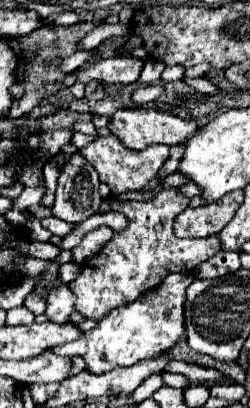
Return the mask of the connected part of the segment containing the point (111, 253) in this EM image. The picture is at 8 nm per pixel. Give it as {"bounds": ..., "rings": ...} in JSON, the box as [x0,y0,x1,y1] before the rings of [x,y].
{"bounds":[72,189,220,321],"rings":[[[174,189],[160,191],[150,201],[102,201],[98,213],[120,211],[128,217],[128,227],[106,243],[106,247],[82,265],[82,273],[72,281],[72,291],[76,291],[76,311],[88,319],[100,321],[114,307],[124,307],[136,301],[142,293],[158,287],[170,273],[192,273],[200,263],[210,259],[220,251],[220,241],[216,237],[206,239],[178,239],[172,231],[172,221],[178,211],[188,207],[188,197],[176,193]]]}

